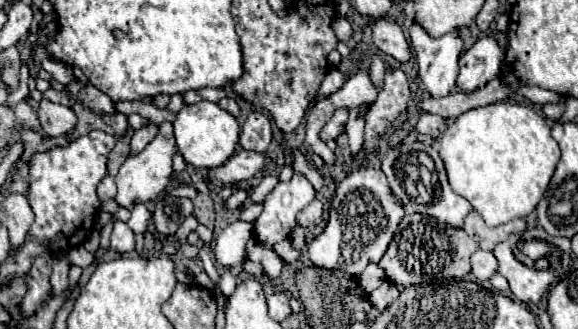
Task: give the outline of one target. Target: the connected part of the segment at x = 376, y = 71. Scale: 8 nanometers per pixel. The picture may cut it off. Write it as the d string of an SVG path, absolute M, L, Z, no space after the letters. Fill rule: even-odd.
M374 54L372 56L372 64L370 64L370 76L372 76L372 82L374 82L376 90L380 90L380 86L382 86L384 70L386 70L386 64L384 64L382 56L380 54Z

